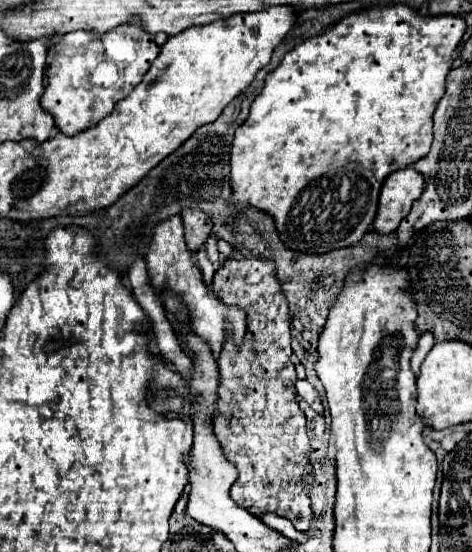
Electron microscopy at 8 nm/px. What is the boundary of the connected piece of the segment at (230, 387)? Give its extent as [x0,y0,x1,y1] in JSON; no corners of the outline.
[212,252,312,530]

